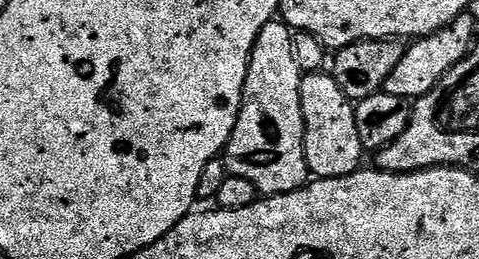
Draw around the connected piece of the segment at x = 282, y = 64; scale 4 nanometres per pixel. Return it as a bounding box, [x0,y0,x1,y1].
[222,20,310,196]

